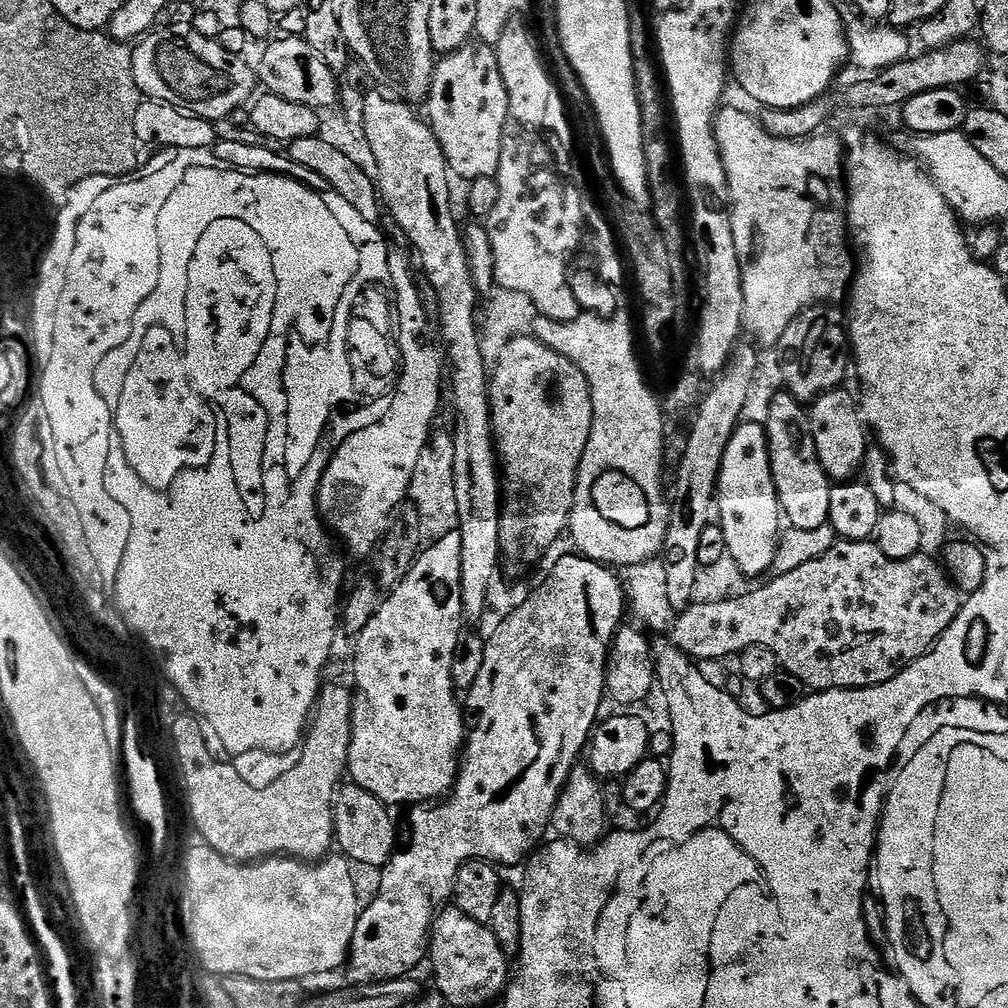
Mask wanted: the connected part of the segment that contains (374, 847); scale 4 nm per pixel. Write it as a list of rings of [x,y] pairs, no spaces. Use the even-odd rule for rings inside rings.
[[[354,782],[341,783],[332,805],[334,840],[338,848],[340,844],[339,851],[357,865],[369,864],[370,867],[379,869],[387,864],[392,853],[398,848],[396,824],[388,812],[391,811],[384,803],[365,788],[358,787]]]

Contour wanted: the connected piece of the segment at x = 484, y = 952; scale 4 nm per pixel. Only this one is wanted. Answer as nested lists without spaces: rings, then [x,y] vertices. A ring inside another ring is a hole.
[[[455,906],[437,911],[430,933],[430,964],[432,960],[432,972],[436,975],[437,993],[448,995],[448,998],[456,1004],[479,1004],[485,998],[491,1002],[501,995],[510,978],[510,962],[502,950],[496,935],[488,924],[479,924],[474,918],[470,918],[465,912]]]

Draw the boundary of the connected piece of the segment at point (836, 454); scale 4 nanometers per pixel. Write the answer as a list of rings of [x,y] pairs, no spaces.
[[[844,390],[823,392],[821,396],[816,397],[810,404],[810,431],[816,447],[816,456],[829,480],[848,482],[861,471],[870,443],[864,437],[866,424],[853,397],[851,400]]]

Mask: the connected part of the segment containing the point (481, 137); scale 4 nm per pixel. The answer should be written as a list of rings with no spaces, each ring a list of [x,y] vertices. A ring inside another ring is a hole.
[[[469,42],[456,52],[441,55],[432,70],[427,108],[427,123],[442,146],[449,169],[470,181],[495,177],[508,117],[508,95],[502,82],[502,70],[498,70],[495,47]]]

